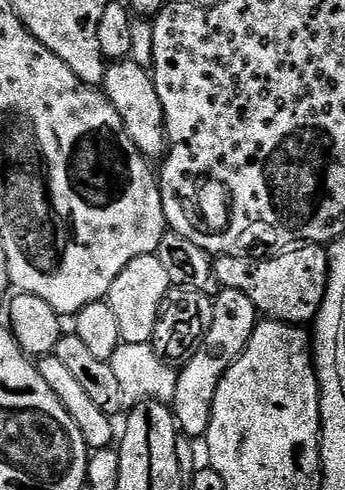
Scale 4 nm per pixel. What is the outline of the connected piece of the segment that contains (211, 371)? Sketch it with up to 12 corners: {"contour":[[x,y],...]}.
{"contour":[[243,291],[213,297],[203,347],[180,366],[177,428],[204,438],[215,391],[259,314]]}

